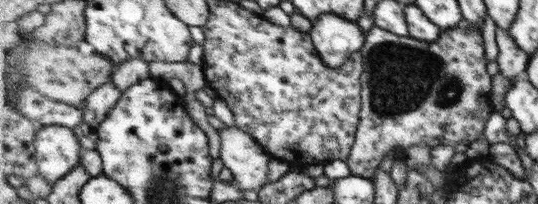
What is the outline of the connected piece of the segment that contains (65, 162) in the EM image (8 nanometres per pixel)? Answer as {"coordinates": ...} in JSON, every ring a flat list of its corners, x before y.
{"coordinates":[[66,126,39,127,36,138,39,174,52,184,80,164,82,144,75,131]]}

